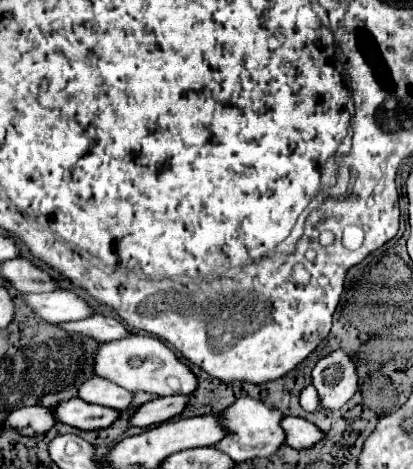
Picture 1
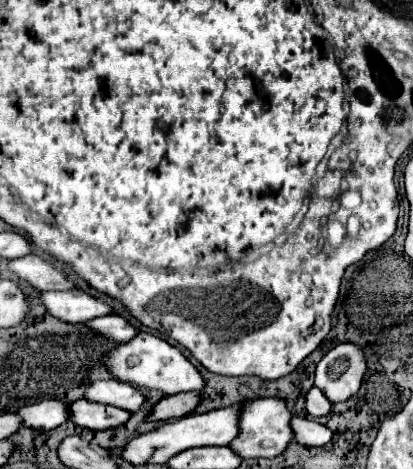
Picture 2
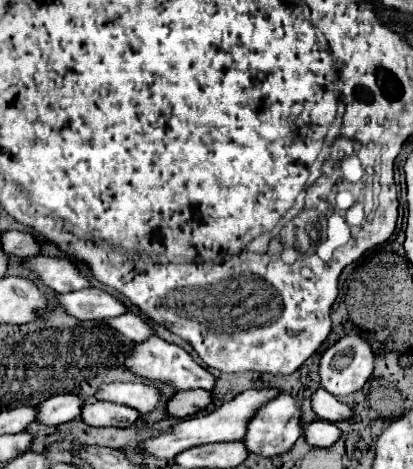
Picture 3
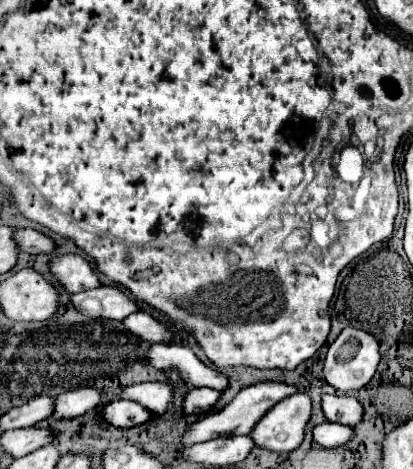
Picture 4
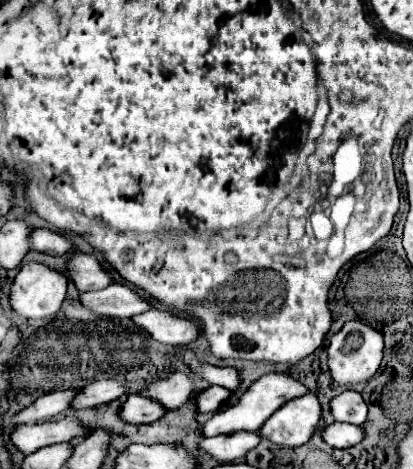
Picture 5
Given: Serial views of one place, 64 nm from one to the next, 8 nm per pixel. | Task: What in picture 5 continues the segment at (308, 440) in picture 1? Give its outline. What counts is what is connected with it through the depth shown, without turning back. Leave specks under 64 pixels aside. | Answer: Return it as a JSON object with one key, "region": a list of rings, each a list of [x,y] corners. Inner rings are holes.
{"region":[[[334,422],[324,428],[322,436],[334,448],[350,448],[352,444],[360,444],[360,440],[364,440],[364,428],[356,424]]]}

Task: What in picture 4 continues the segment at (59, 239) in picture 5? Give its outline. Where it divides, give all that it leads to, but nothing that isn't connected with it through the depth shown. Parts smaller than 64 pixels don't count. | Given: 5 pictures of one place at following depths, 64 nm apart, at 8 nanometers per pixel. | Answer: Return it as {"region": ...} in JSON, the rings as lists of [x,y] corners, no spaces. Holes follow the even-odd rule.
{"region":[[[20,230],[14,234],[16,244],[22,252],[30,252],[30,254],[52,254],[58,246],[54,244],[52,238],[48,238],[46,234],[38,232],[38,230]]]}

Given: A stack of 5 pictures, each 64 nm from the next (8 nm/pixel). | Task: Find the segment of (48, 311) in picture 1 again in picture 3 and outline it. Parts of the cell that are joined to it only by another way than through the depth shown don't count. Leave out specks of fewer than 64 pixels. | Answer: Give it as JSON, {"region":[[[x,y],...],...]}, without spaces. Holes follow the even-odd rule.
{"region":[[[84,288],[58,296],[60,306],[78,320],[104,320],[126,314],[128,308],[110,292],[98,288]]]}

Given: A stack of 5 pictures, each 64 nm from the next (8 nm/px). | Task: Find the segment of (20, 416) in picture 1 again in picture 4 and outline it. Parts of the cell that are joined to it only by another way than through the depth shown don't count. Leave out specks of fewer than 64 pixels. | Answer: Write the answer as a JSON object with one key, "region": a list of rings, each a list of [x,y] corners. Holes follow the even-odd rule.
{"region":[[[78,388],[58,396],[54,418],[76,418],[94,410],[104,396],[104,388]]]}

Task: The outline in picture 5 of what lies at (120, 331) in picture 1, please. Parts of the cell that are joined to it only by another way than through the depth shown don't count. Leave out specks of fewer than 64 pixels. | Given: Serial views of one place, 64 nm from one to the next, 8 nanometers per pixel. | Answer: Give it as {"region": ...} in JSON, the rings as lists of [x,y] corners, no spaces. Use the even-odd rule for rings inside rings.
{"region":[[[148,310],[132,318],[140,328],[150,332],[156,340],[168,346],[186,346],[200,338],[202,330],[190,318],[168,310]]]}

